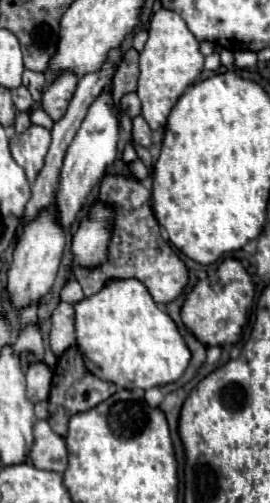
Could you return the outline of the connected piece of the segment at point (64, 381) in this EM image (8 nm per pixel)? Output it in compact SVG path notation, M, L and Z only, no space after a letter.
M69 348L57 362L57 368L53 372L53 386L51 386L51 394L49 394L49 422L53 426L53 430L59 436L65 436L67 430L67 420L77 414L77 412L85 412L91 410L93 406L97 406L99 402L107 400L111 394L115 394L115 384L111 382L103 382L97 376L93 376L91 372L85 370L81 356L77 354L75 348Z

